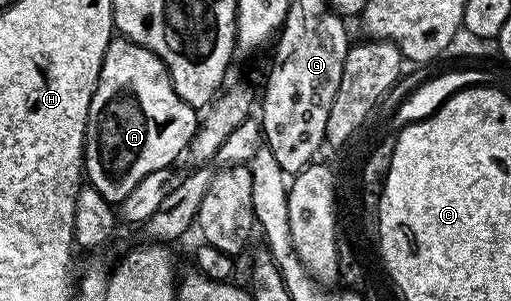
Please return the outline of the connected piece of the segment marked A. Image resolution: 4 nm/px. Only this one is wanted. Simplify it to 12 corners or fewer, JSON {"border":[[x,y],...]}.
{"border":[[109,41],[83,172],[117,206],[173,166],[198,109],[165,64]]}

